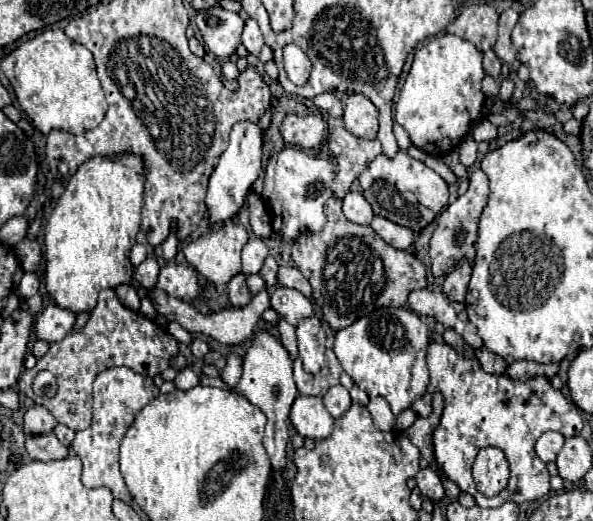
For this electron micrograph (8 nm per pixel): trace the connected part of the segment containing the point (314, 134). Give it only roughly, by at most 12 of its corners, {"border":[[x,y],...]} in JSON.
{"border":[[289,114],[281,128],[285,144],[317,148],[325,136],[319,114]]}

